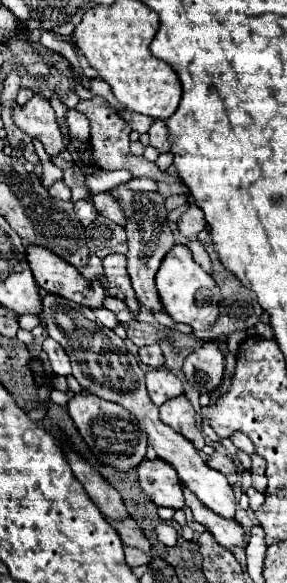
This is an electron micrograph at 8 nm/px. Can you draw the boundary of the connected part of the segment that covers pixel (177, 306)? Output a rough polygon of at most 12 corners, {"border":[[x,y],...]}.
{"border":[[185,244],[167,252],[155,282],[175,322],[209,330],[219,286]]}

